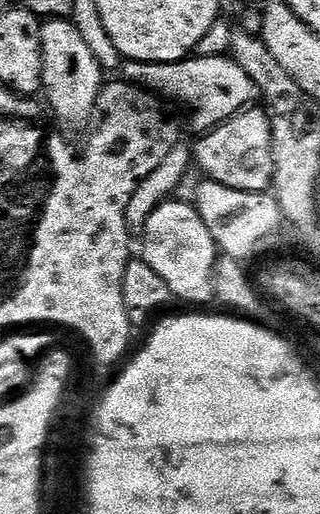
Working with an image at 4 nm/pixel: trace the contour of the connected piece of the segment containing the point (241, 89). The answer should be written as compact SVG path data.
M188 56L182 62L133 62L124 61L121 66L121 78L133 86L146 88L160 99L172 98L180 102L203 128L220 126L240 110L252 105L251 97L257 93L253 80L243 68L235 63L231 56L198 57Z

